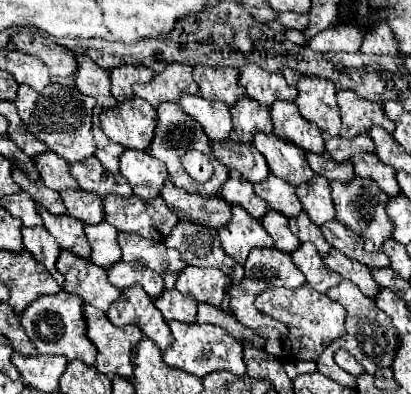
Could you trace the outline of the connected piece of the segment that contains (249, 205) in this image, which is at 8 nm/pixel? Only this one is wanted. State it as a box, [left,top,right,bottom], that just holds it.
[221,170,267,220]

